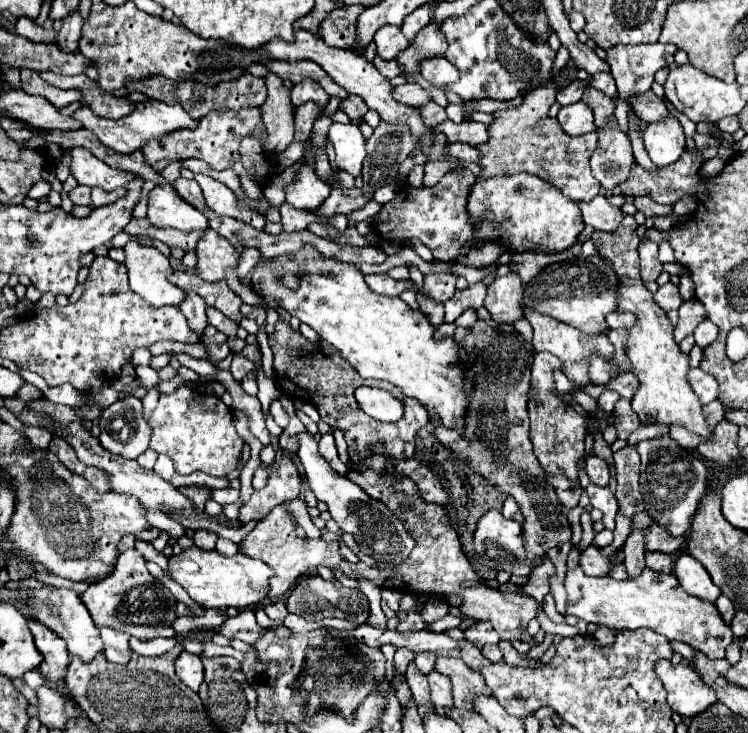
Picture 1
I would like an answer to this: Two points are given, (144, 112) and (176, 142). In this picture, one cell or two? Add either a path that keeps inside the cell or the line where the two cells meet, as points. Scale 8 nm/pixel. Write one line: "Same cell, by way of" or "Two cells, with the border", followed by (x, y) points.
Two cells, with the border (142, 151), (152, 140), (162, 140), (169, 133), (178, 132), (181, 129), (196, 129), (197, 125), (200, 125), (199, 119)

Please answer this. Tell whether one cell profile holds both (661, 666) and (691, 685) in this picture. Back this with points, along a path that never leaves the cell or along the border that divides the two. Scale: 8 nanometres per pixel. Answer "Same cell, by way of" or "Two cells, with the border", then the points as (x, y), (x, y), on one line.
Same cell, by way of (675, 679)

